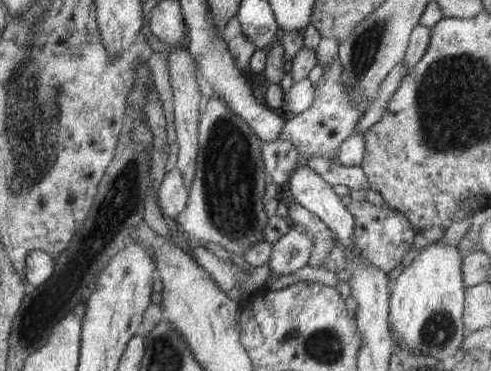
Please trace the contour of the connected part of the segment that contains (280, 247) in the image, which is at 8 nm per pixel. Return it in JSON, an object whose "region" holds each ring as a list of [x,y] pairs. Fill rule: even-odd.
{"region":[[[292,226],[272,247],[267,265],[270,267],[272,280],[282,274],[288,274],[309,264],[313,238],[304,234],[300,228]]]}

